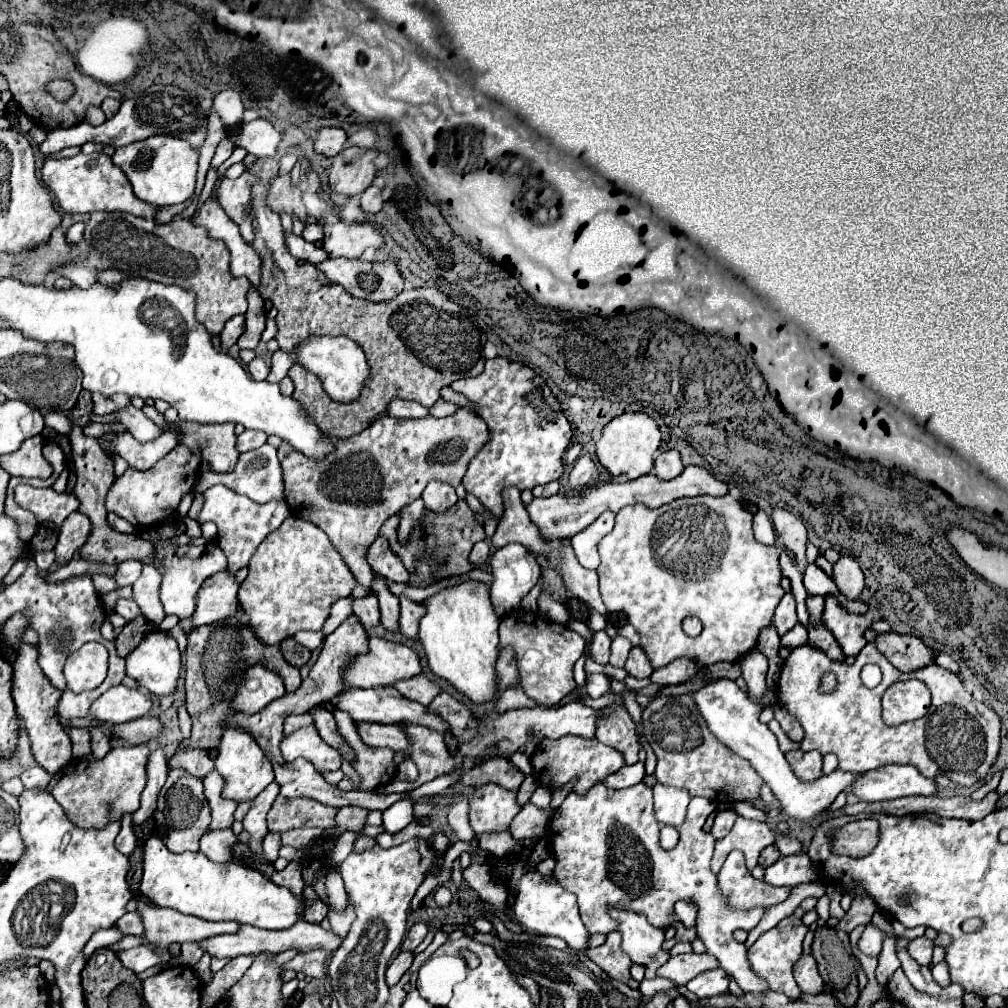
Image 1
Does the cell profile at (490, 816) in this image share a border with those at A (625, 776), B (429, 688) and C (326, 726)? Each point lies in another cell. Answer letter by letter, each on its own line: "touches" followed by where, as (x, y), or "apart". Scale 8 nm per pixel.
A: apart
B: apart
C: apart

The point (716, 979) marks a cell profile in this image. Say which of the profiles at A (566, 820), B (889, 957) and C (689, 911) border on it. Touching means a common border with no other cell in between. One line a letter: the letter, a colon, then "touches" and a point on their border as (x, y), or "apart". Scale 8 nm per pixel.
A: touches (725, 971)
B: apart
C: apart

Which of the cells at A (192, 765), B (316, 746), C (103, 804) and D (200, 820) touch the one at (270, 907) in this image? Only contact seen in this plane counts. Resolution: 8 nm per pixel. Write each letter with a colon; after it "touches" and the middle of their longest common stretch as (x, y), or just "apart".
A: apart
B: apart
C: apart
D: touches (178, 852)

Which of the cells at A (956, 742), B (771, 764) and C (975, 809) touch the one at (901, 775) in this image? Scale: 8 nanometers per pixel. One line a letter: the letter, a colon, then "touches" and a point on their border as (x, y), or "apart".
A: touches (902, 764)
B: touches (855, 779)
C: touches (894, 798)

